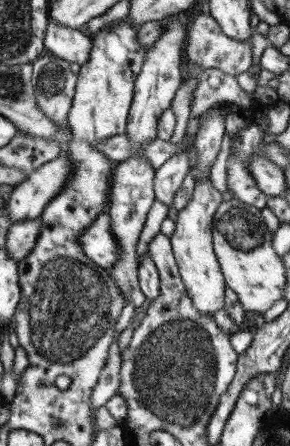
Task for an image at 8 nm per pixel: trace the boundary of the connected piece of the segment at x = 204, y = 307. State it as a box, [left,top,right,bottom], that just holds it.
[169,179,226,316]

